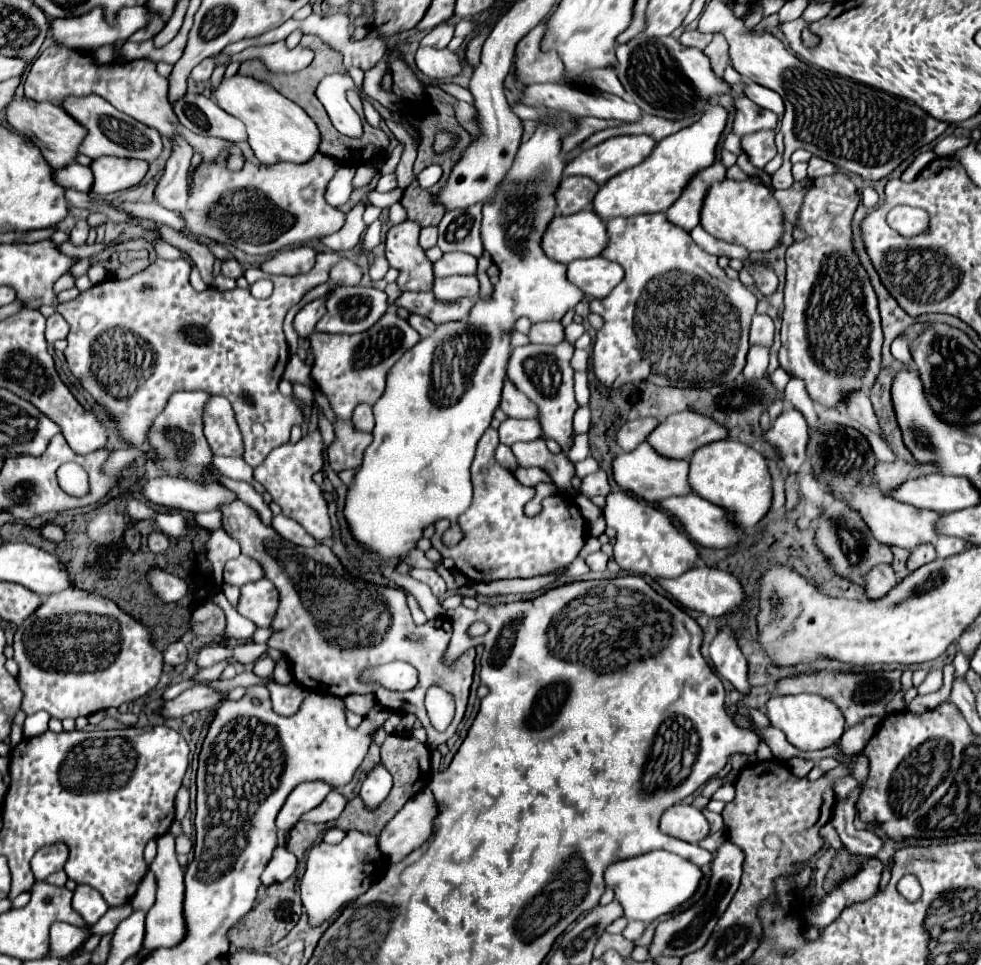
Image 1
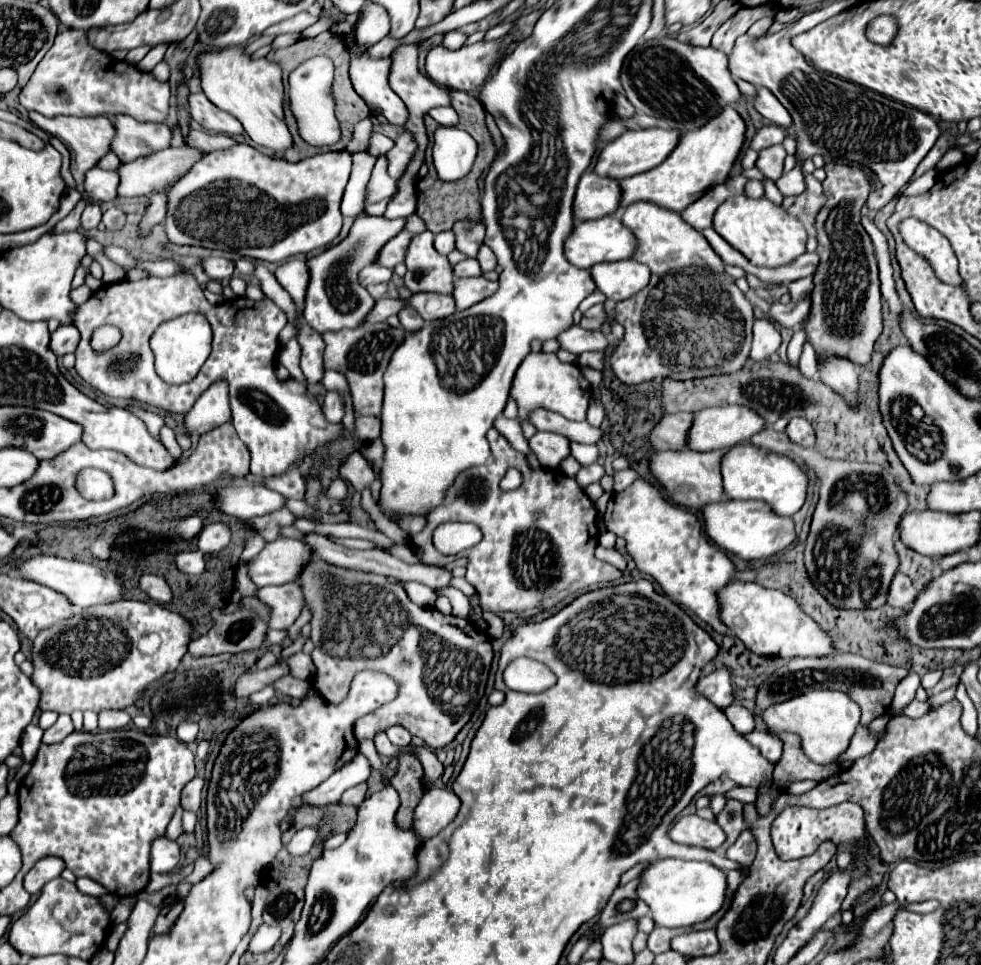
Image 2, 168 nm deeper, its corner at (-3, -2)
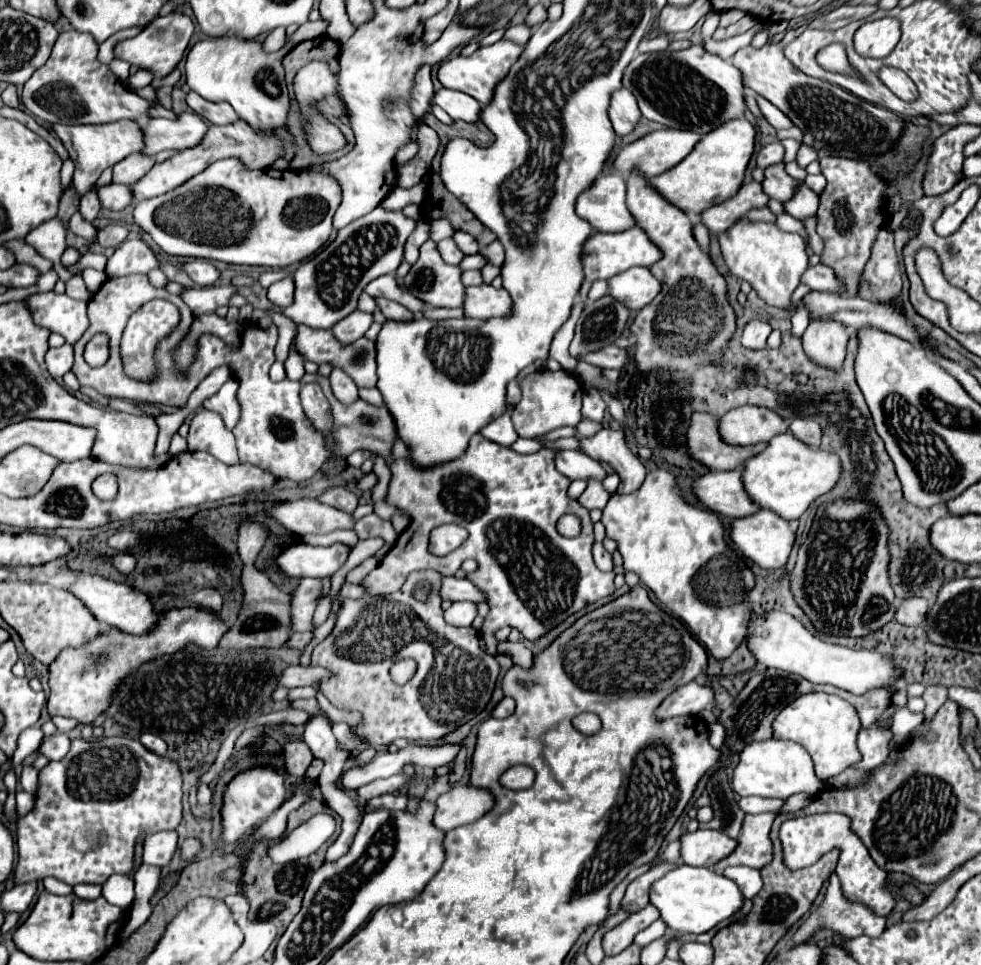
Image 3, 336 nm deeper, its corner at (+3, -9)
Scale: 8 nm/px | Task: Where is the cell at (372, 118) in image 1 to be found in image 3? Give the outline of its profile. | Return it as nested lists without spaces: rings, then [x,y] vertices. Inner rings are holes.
[[[410,143],[408,147],[404,145],[400,151],[398,151],[398,155],[396,155],[396,163],[408,163],[408,161],[412,161],[416,155],[414,153],[418,153],[418,143]]]

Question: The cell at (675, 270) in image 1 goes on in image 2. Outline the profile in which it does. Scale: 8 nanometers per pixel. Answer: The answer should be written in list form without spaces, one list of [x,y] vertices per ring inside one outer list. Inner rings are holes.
[[[650,202],[630,204],[622,214],[622,224],[636,232],[636,252],[632,260],[650,268],[650,284],[614,306],[614,320],[624,326],[624,338],[614,346],[610,368],[622,384],[636,386],[656,376],[672,380],[692,380],[716,374],[738,372],[748,356],[752,344],[754,308],[752,302],[734,284],[734,278],[724,274],[724,262],[712,246],[692,226],[684,224],[678,212],[668,212]]]

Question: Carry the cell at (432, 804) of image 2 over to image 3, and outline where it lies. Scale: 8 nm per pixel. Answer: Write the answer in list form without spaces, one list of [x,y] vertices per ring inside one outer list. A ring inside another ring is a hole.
[[[456,783],[448,793],[438,797],[436,805],[434,825],[442,831],[450,831],[468,825],[490,811],[494,807],[494,795],[488,789],[472,787],[470,783]]]

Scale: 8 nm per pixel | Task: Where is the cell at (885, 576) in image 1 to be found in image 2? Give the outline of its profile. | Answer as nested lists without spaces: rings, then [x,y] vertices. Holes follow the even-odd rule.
[[[896,572],[892,584],[890,584],[890,590],[888,590],[888,604],[894,606],[894,608],[910,608],[914,598],[916,598],[918,590],[912,586],[910,578]]]

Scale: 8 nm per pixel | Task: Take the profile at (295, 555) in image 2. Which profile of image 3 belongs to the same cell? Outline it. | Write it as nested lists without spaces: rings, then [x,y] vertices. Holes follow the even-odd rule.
[[[334,543],[330,547],[320,545],[290,545],[278,555],[278,567],[290,577],[332,577],[348,559],[350,547]]]

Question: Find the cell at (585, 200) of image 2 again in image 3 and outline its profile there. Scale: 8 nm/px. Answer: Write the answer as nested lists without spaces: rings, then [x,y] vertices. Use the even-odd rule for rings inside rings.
[[[620,173],[600,175],[594,181],[594,185],[578,197],[576,213],[602,233],[620,233],[620,231],[634,227],[636,219],[630,215],[630,211],[626,207],[626,179],[624,179],[624,175],[620,175]]]

